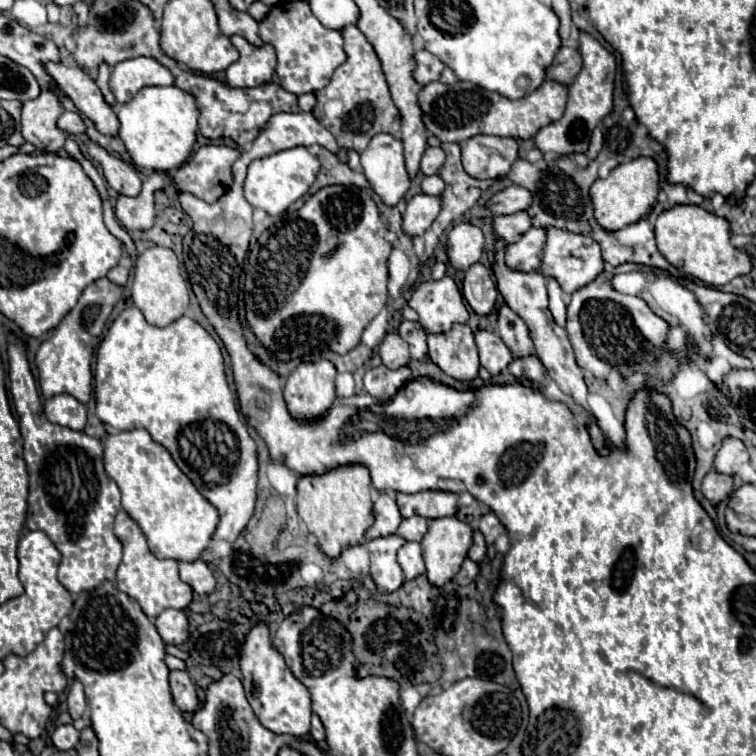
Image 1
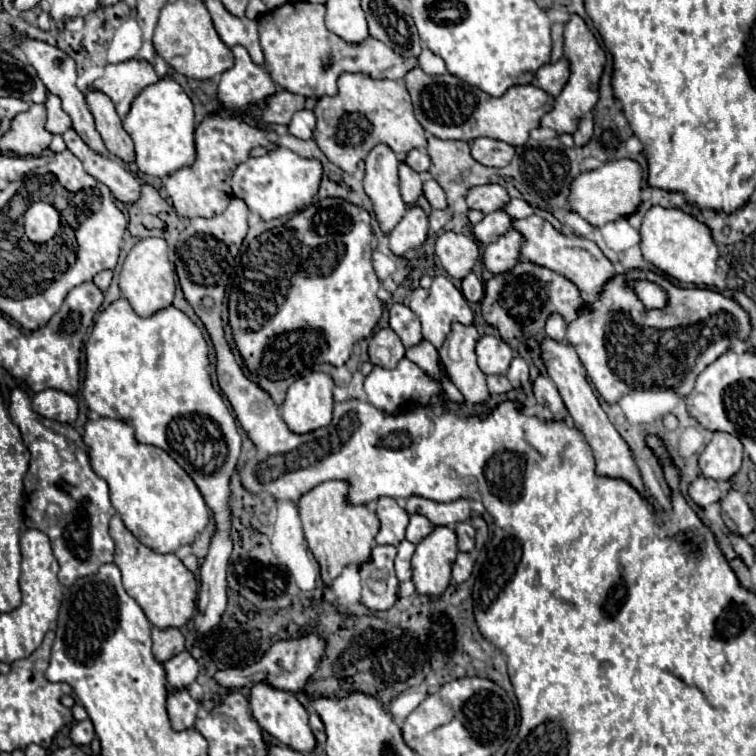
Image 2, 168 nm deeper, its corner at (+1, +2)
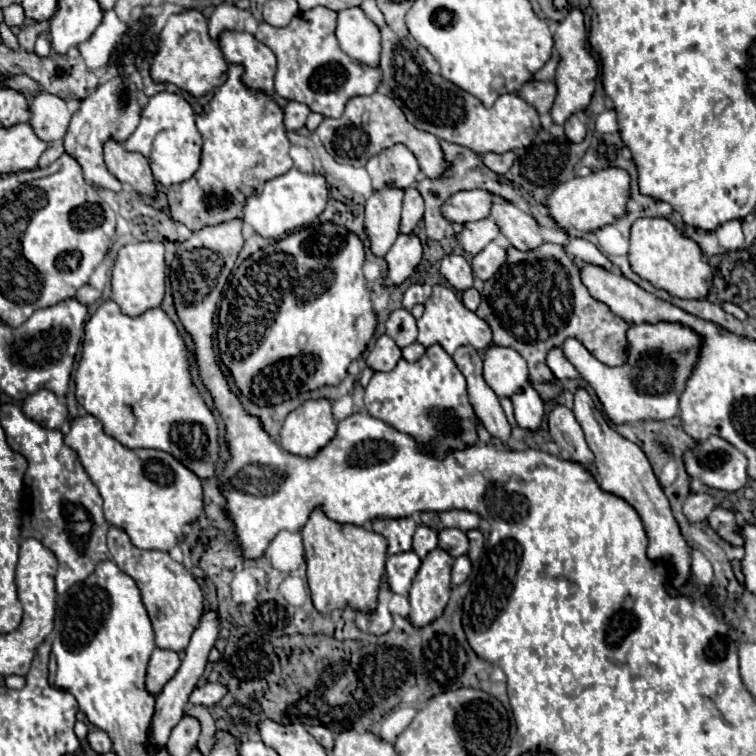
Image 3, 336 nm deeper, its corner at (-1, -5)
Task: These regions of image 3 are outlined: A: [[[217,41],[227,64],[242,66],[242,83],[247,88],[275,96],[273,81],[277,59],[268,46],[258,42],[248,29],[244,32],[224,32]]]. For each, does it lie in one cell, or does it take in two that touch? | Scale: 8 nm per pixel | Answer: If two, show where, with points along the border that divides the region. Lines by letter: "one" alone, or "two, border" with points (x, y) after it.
A: one

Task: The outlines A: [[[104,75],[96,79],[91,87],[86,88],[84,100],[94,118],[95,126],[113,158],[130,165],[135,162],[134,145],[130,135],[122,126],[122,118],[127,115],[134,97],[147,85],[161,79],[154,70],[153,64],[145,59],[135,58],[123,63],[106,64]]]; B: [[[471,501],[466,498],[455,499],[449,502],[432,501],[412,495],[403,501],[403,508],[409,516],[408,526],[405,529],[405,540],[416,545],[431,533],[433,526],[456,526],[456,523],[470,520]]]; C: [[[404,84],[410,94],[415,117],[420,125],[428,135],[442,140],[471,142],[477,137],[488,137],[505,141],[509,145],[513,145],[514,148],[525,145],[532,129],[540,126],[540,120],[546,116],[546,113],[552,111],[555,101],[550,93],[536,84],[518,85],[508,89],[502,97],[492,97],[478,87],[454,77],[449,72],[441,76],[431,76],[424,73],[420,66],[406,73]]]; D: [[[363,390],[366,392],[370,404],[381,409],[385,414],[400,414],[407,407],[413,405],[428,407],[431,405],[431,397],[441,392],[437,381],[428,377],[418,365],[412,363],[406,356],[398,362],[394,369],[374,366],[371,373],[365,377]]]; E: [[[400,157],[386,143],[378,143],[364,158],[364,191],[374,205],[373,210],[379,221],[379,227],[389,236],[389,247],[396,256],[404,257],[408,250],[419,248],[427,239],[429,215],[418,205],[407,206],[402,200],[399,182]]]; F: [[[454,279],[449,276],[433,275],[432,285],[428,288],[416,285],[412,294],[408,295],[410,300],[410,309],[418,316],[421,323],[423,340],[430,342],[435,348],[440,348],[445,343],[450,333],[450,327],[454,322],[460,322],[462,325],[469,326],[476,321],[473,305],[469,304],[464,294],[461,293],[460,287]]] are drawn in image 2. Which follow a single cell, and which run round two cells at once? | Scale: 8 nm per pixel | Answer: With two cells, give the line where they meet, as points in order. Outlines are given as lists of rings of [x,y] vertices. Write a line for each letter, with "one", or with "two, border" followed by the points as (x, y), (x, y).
A: two, border (91, 87), (101, 90), (109, 98), (114, 105), (115, 111), (121, 118)
B: two, border (408, 515), (413, 513), (422, 514), (432, 526)
C: one
D: one
E: two, border (407, 206), (404, 214), (391, 229), (389, 235)
F: one

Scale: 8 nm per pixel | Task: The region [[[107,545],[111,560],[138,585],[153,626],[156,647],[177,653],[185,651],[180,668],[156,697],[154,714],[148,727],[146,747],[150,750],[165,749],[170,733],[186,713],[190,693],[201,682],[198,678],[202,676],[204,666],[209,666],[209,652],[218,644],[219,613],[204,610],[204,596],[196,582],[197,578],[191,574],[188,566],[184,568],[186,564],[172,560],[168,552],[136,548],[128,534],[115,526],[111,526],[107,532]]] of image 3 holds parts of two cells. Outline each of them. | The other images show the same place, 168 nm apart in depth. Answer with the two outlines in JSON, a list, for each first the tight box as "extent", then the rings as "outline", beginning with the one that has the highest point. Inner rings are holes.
[{"extent":[107,526,205,653],"outline":[[[111,526],[107,532],[107,545],[111,560],[138,585],[153,626],[156,647],[177,653],[185,651],[192,633],[200,626],[200,620],[205,614],[204,596],[190,568],[184,568],[186,564],[175,562],[163,550],[136,548],[128,534],[115,526]]]},{"extent":[146,611,221,750],"outline":[[[205,611],[205,614],[200,620],[200,626],[192,633],[191,640],[186,647],[184,657],[181,660],[181,666],[178,671],[170,679],[166,686],[160,692],[160,695],[156,697],[156,703],[154,704],[154,714],[152,716],[150,727],[148,727],[146,747],[150,750],[165,749],[170,733],[176,727],[178,722],[186,713],[188,697],[190,693],[197,688],[201,680],[198,680],[204,672],[204,666],[208,668],[208,654],[217,646],[216,638],[218,638],[218,623],[221,624],[219,619],[219,613],[217,611]]]}]

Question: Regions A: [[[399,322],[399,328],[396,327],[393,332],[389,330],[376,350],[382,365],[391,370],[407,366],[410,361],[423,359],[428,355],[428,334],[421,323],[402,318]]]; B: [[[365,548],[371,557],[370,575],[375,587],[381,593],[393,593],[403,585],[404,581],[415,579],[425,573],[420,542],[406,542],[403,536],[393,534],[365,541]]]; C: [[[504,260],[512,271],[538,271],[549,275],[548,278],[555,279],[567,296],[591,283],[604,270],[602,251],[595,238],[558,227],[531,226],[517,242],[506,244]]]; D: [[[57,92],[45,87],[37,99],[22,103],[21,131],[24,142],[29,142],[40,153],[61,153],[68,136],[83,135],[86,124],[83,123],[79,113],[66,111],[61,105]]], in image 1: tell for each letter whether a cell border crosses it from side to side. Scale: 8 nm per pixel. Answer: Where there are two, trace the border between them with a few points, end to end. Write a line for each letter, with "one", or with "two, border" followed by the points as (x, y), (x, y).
A: two, border (396, 330), (408, 346), (409, 355), (412, 359)
B: two, border (406, 542), (396, 552), (396, 563), (400, 567), (405, 580)
C: two, border (544, 228), (545, 239), (537, 270)
D: two, border (65, 111), (57, 118), (57, 125), (68, 135)

